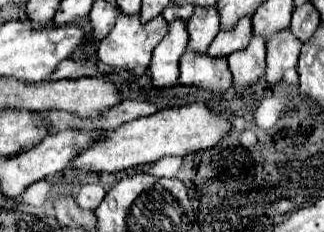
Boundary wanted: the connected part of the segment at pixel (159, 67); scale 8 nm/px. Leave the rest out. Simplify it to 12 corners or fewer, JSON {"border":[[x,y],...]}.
{"border":[[171,21],[155,47],[149,75],[155,87],[175,85],[187,47],[185,21]]}

